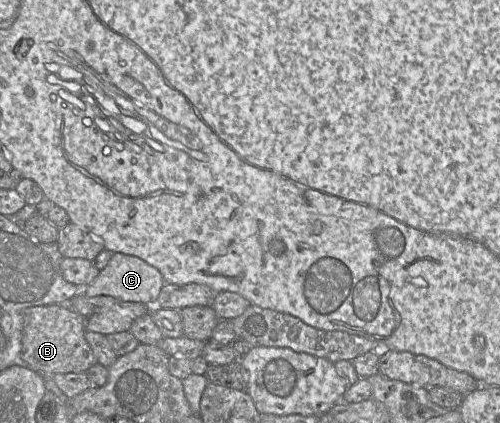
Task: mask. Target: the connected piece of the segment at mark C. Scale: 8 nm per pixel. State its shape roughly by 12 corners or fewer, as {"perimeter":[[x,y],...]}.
{"perimeter":[[113,253],[86,287],[152,308],[165,281],[142,259]]}

